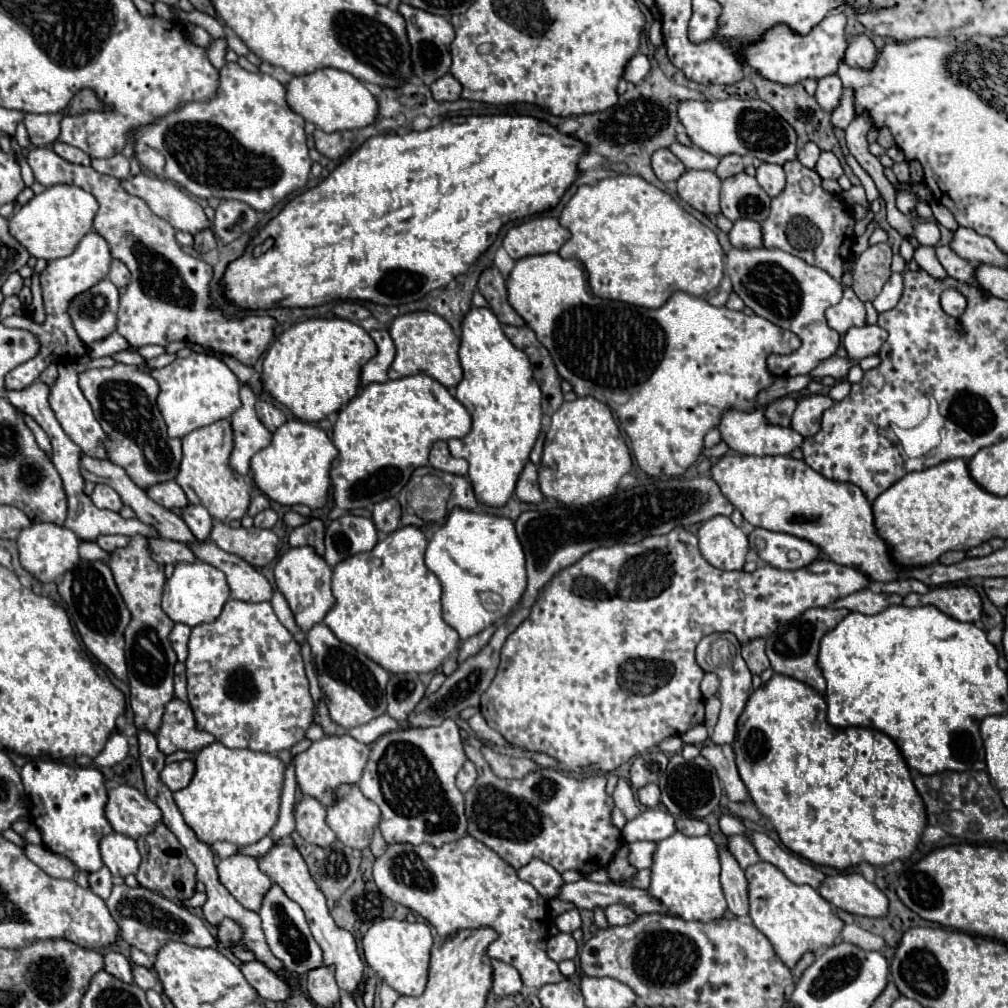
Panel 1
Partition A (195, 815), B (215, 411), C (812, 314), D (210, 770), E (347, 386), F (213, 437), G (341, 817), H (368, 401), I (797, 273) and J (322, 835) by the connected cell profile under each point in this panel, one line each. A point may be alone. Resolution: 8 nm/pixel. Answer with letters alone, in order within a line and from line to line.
A D
B
C I
E
F
G
H
J

